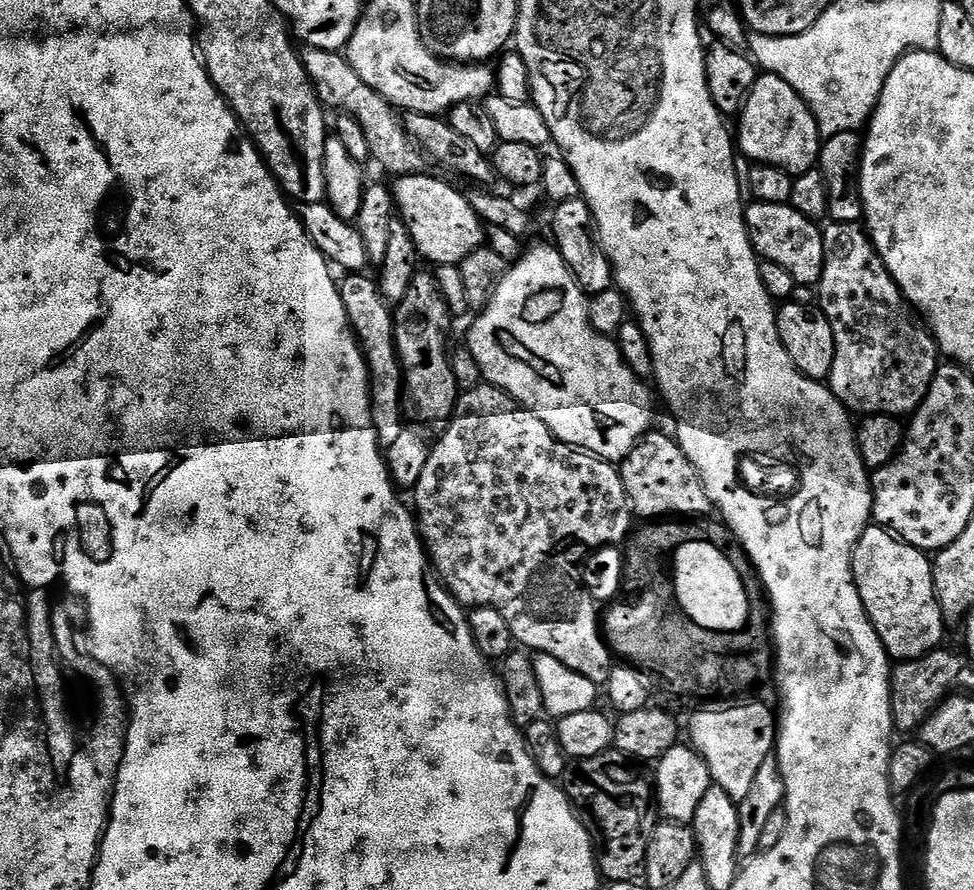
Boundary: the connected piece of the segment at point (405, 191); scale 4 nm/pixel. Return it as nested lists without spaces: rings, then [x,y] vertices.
[[[428,175],[401,176],[395,181],[394,195],[399,219],[410,230],[416,248],[425,261],[433,260],[436,266],[459,265],[466,254],[485,243],[485,225],[463,191],[460,193],[446,181]]]

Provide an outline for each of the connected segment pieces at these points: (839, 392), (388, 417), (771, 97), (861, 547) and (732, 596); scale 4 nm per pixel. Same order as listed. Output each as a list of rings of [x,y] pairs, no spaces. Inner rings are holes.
[[[832,222],[829,225],[829,228],[825,227],[823,229],[824,269],[818,285],[818,306],[826,314],[826,318],[831,322],[834,330],[834,366],[832,367],[832,373],[828,375],[827,387],[831,388],[836,399],[853,413],[860,412],[859,414],[864,416],[907,417],[915,412],[918,405],[926,398],[926,394],[932,385],[932,380],[936,376],[936,369],[941,363],[942,353],[936,347],[936,339],[933,338],[931,331],[922,323],[921,317],[914,311],[908,299],[902,294],[900,287],[894,282],[894,278],[886,270],[886,266],[882,262],[876,247],[872,245],[872,238],[867,231],[860,224],[837,224]]]
[[[354,272],[339,281],[342,306],[346,306],[348,322],[352,326],[356,342],[368,363],[368,383],[372,389],[372,421],[381,449],[394,446],[398,434],[406,427],[402,397],[404,395],[404,371],[398,358],[394,330],[396,318],[393,305],[380,292],[379,283],[364,272]]]
[[[772,72],[757,75],[744,108],[740,111],[738,123],[740,123],[738,152],[741,157],[749,156],[749,161],[757,164],[773,164],[779,168],[785,168],[787,172],[792,173],[793,177],[811,172],[817,167],[822,137],[816,125],[816,119],[806,106],[806,102],[796,93],[794,86],[790,86],[790,82],[786,82],[781,76],[776,76]]]
[[[869,526],[856,543],[852,573],[862,606],[893,661],[917,660],[943,645],[946,617],[934,590],[929,553],[899,540],[886,528]]]
[[[704,544],[683,548],[677,565],[677,583],[680,585],[680,598],[684,606],[701,625],[731,629],[736,629],[738,624],[747,625],[746,593],[742,593],[736,573],[729,568],[727,560],[719,552],[712,551],[712,548]]]

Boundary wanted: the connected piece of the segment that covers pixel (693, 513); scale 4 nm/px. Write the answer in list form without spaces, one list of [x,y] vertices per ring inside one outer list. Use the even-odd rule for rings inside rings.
[[[649,431],[648,435],[639,440],[632,453],[619,465],[620,477],[624,483],[628,503],[631,504],[633,513],[637,517],[648,516],[644,518],[668,518],[673,515],[671,512],[677,512],[675,515],[680,518],[707,517],[713,511],[713,506],[702,486],[698,470],[671,435],[663,436],[662,433],[656,431]]]

